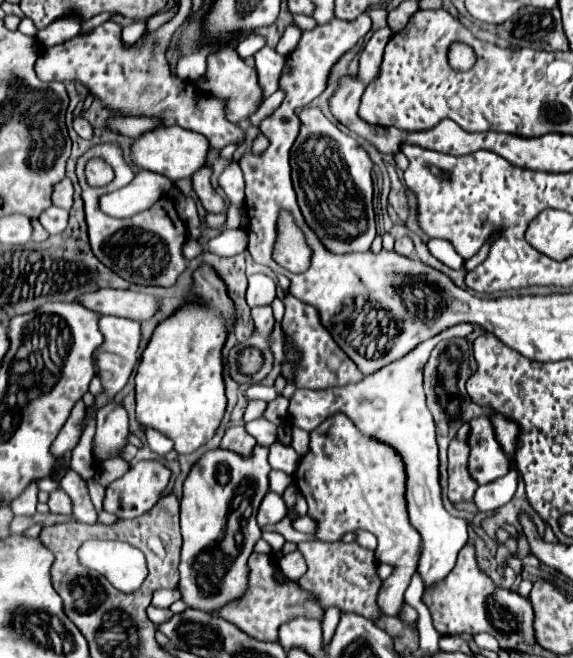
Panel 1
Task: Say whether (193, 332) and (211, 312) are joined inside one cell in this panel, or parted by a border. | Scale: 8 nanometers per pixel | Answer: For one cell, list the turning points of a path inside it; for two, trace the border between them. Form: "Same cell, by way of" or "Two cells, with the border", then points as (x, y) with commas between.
Same cell, by way of (207, 326)

